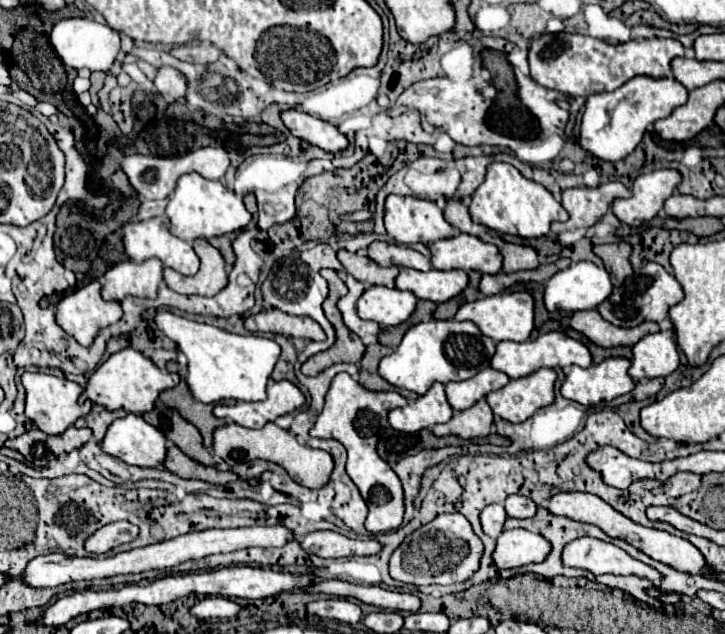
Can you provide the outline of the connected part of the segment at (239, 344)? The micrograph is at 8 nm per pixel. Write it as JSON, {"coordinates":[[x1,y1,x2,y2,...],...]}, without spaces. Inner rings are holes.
{"coordinates":[[155,310,157,328,171,338,179,350,189,360,187,386,195,400,199,402,219,402,219,400,245,400,255,402,265,398,265,386,279,360,281,348,275,340,265,336,239,336,209,324,199,324,177,316,169,310]]}

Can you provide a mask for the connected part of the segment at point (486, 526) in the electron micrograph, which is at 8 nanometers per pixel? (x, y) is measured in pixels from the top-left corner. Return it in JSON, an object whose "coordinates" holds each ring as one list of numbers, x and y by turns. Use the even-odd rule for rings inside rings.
{"coordinates":[[489,504,489,506,481,512,483,530,485,530,491,538,497,538,497,536,503,532,505,520,507,520,507,514,505,514,505,506,503,506,503,504]]}

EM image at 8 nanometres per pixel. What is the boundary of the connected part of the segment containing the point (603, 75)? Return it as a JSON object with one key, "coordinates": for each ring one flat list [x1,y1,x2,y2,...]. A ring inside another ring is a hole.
{"coordinates":[[543,34,529,46,531,78,571,98,587,98,599,92,613,92,633,76,671,78,671,60,683,56,683,44,673,38,645,38,625,44,605,44,583,34]]}

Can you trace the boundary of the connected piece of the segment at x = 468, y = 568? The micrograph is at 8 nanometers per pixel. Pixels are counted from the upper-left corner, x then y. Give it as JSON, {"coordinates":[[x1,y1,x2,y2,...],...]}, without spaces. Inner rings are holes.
{"coordinates":[[439,514,429,524,409,534,403,544,393,552,389,560,389,574,407,584,457,584,469,580,481,562,485,546,481,538,471,530,471,522,459,514]]}

